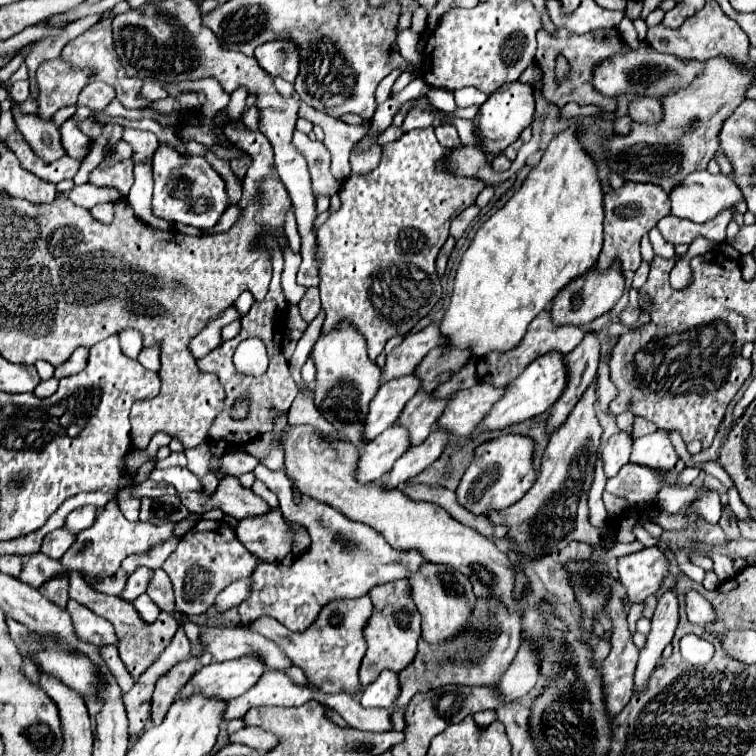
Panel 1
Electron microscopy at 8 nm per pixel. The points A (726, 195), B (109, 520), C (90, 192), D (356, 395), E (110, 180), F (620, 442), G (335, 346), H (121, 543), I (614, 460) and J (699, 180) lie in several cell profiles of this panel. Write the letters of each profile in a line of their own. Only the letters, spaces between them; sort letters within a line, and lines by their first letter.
A J
B H
C
D G
E
F I

